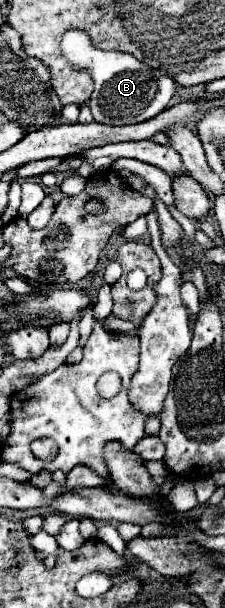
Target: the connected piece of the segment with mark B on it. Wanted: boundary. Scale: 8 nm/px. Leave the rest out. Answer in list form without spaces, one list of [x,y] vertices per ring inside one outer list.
[[[66,31],[66,35],[62,35],[62,53],[72,63],[72,67],[90,71],[96,83],[90,97],[90,109],[104,111],[98,117],[108,121],[110,125],[130,125],[142,121],[138,117],[134,119],[130,111],[144,111],[144,119],[152,119],[164,109],[168,109],[170,99],[176,93],[176,81],[170,75],[160,69],[148,67],[130,53],[96,49],[84,31]]]

